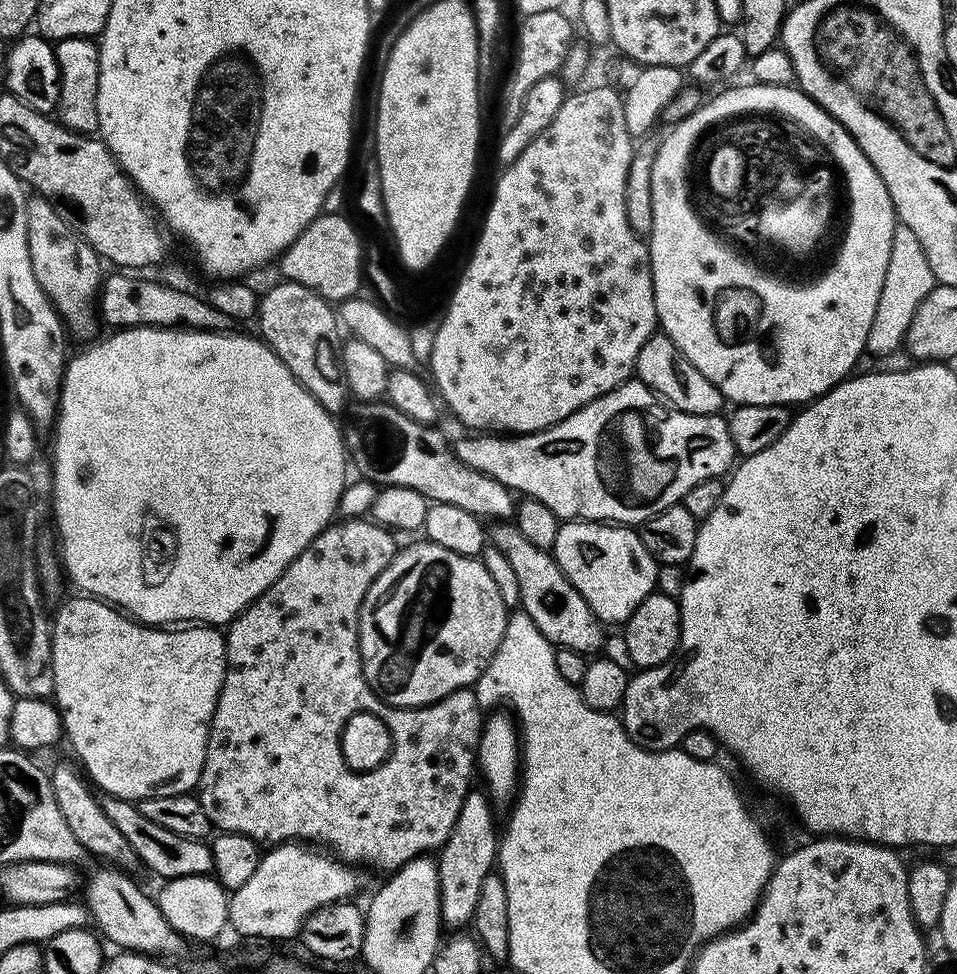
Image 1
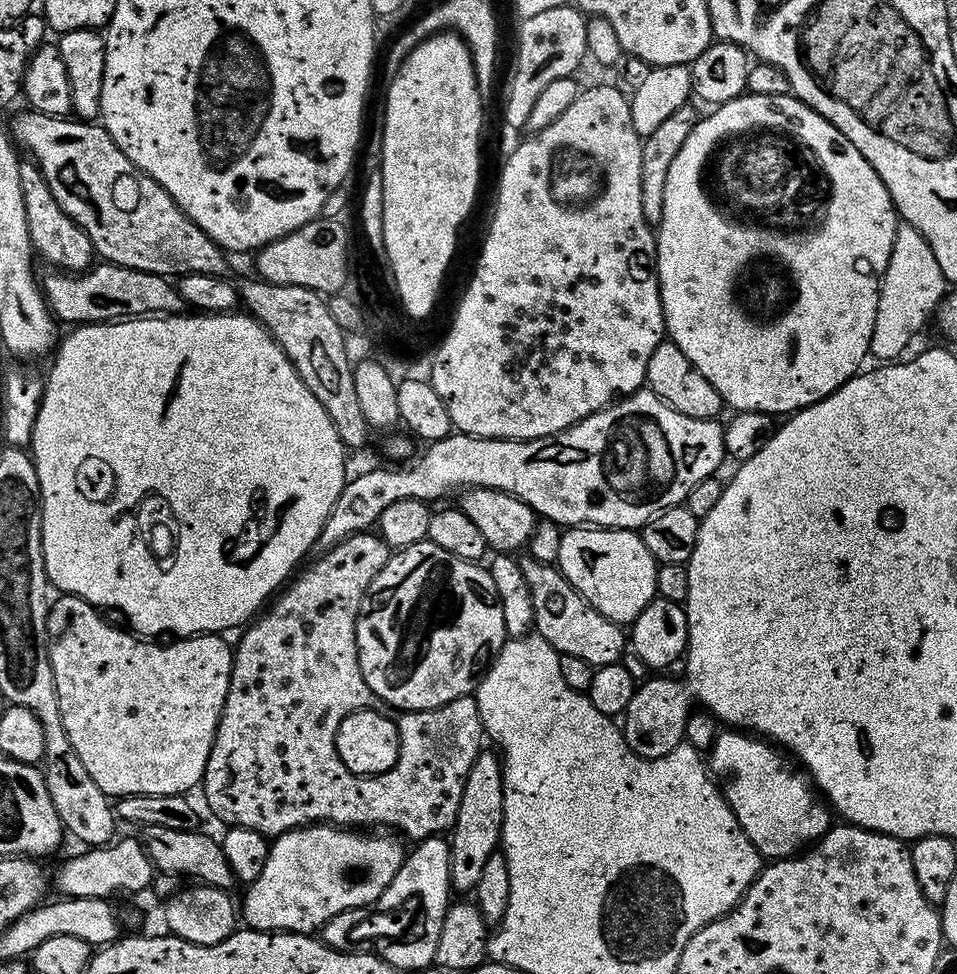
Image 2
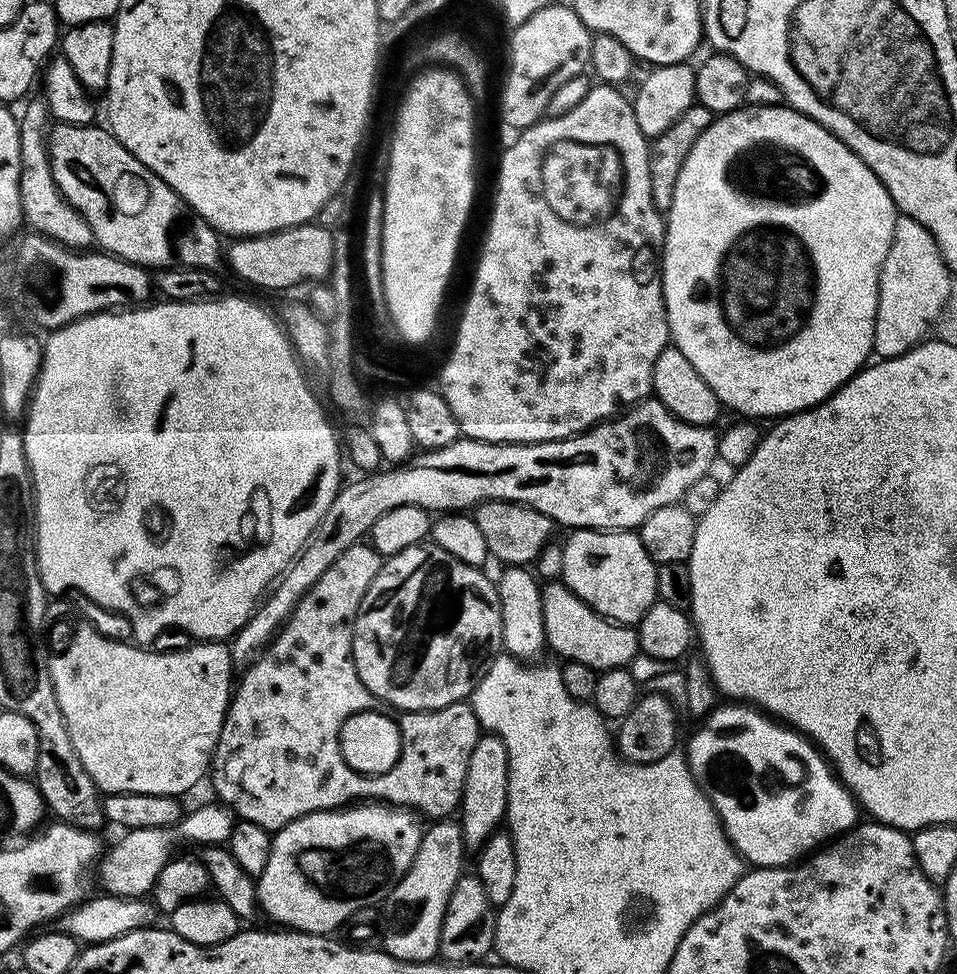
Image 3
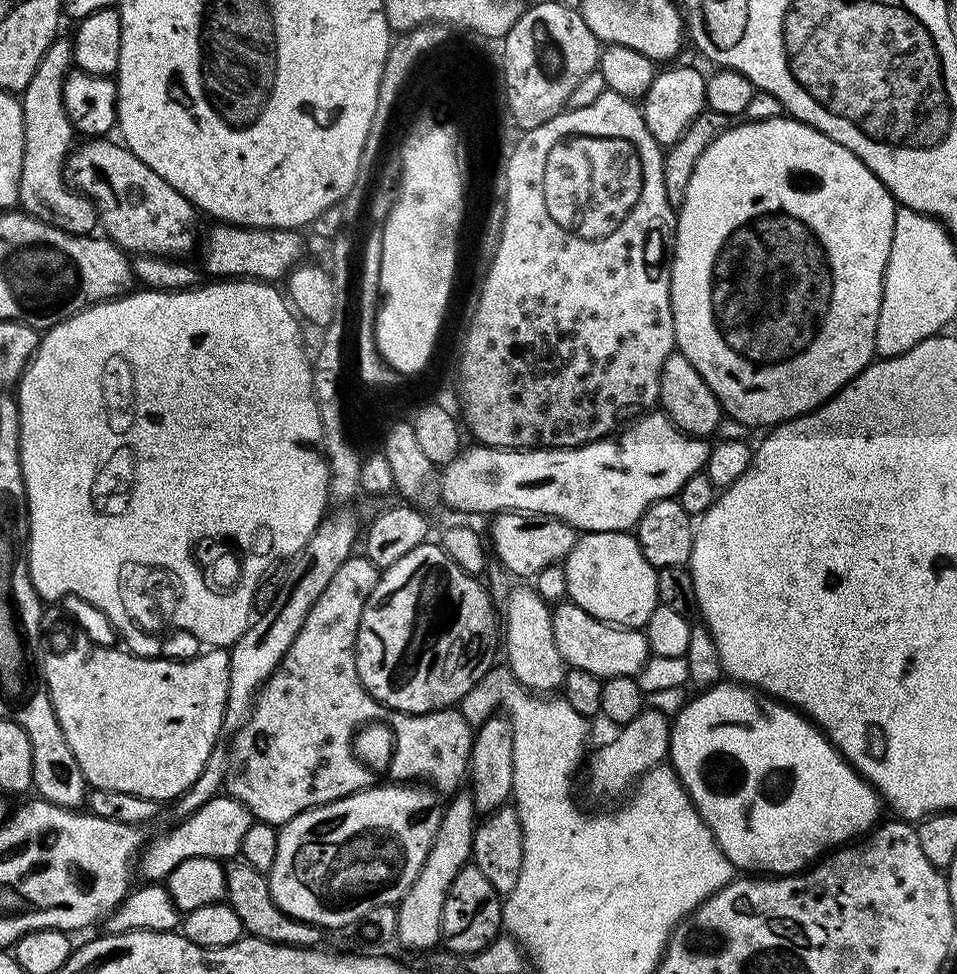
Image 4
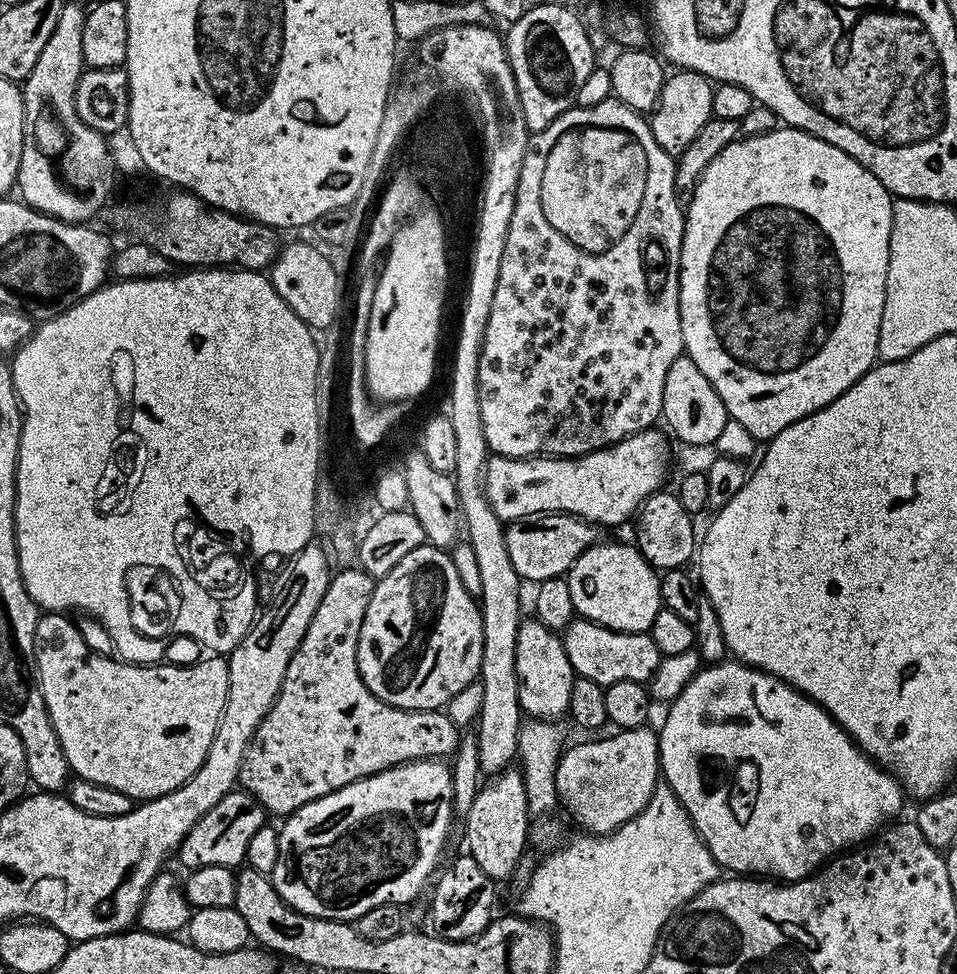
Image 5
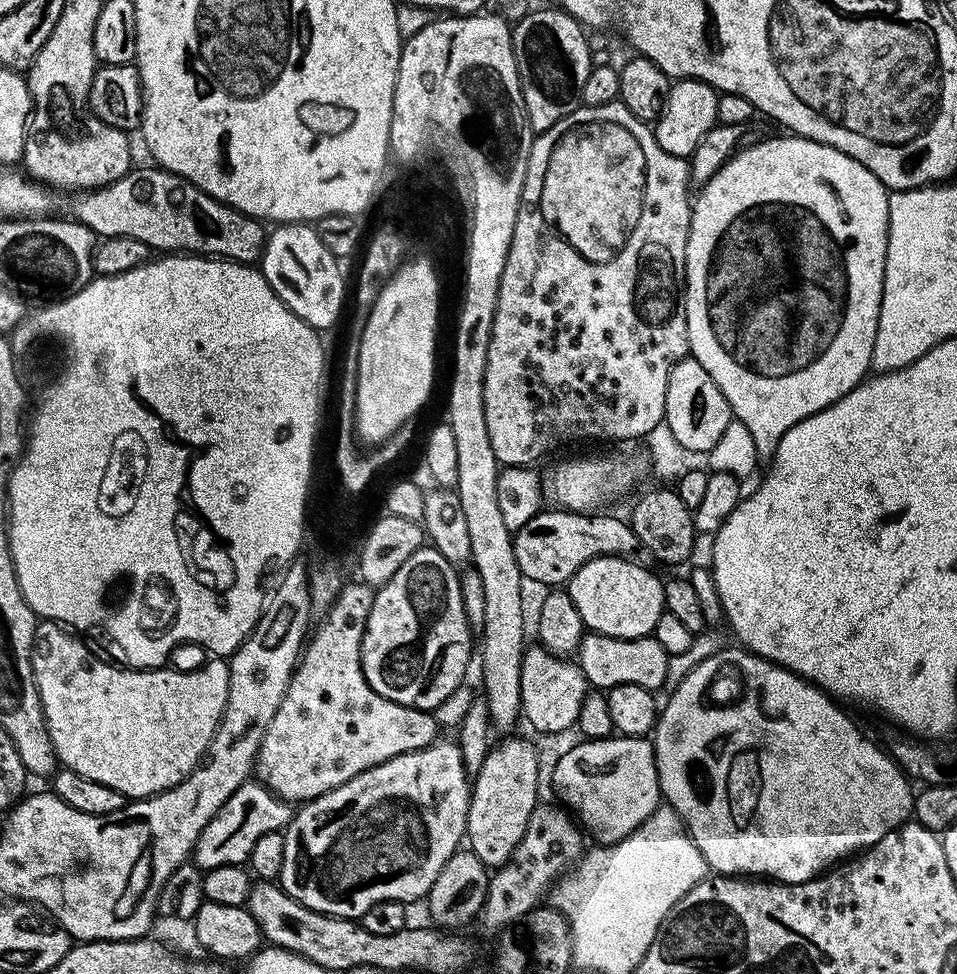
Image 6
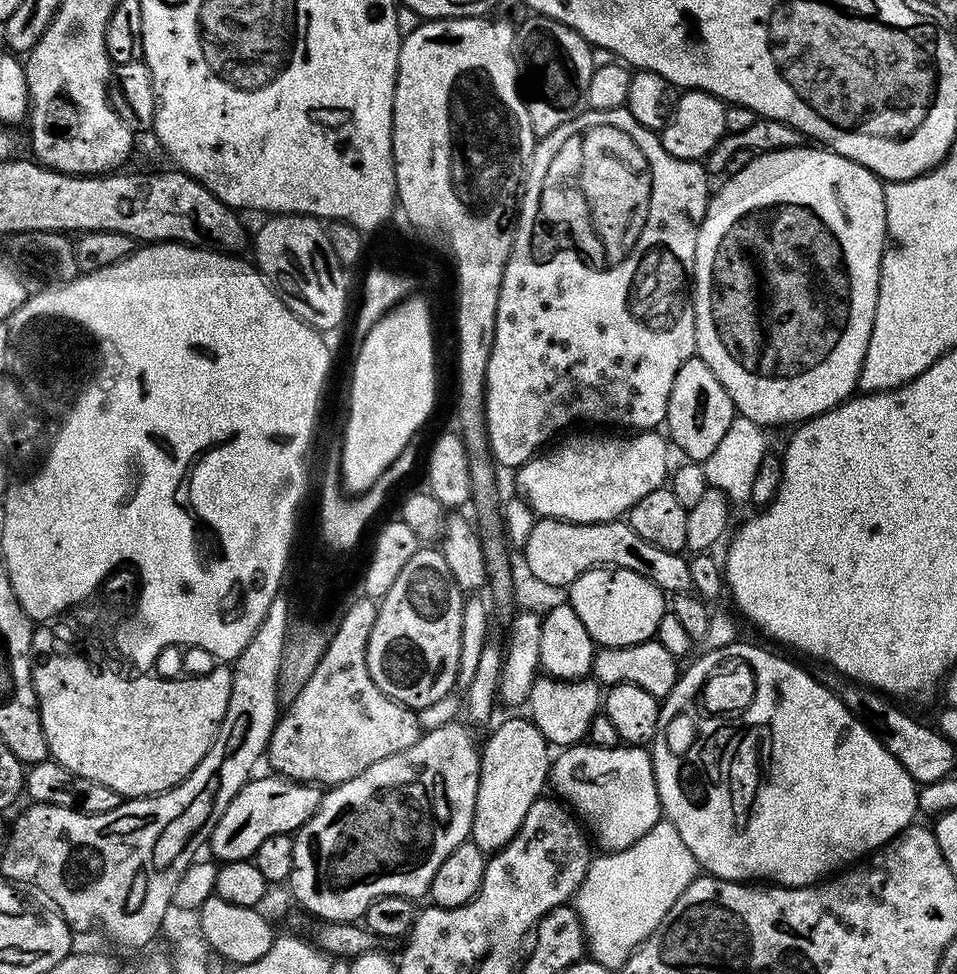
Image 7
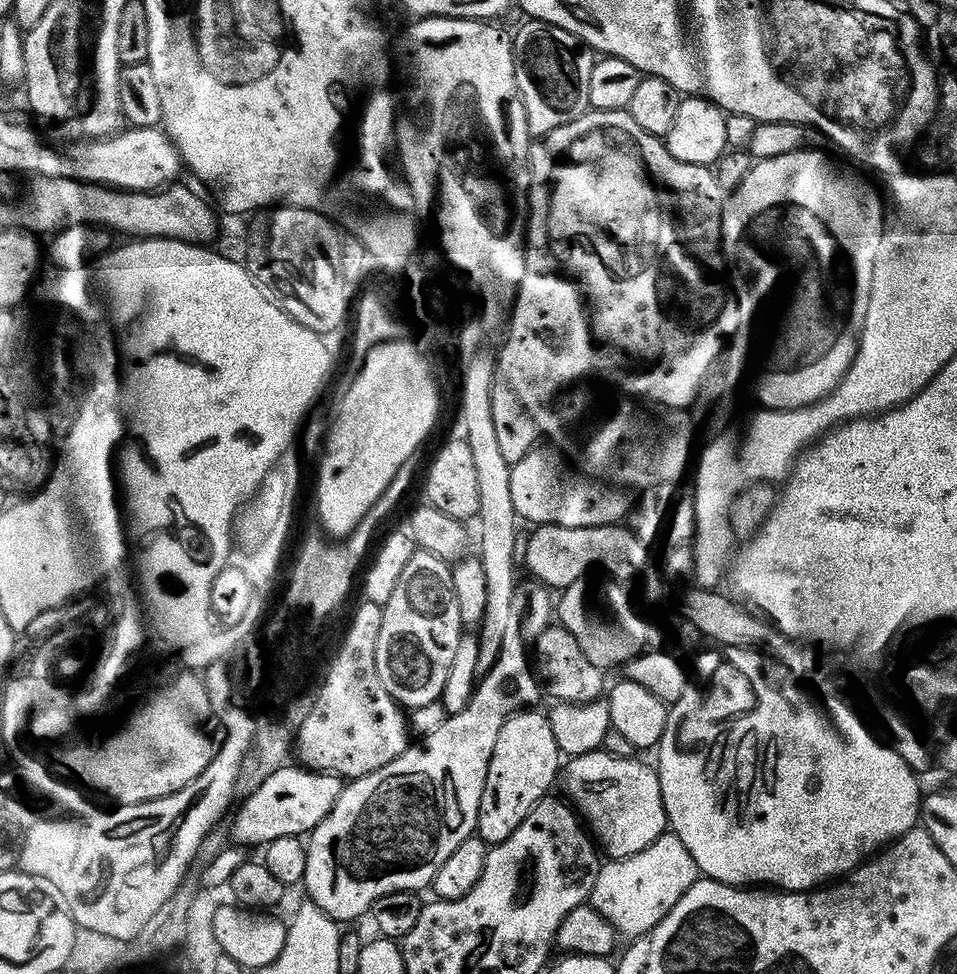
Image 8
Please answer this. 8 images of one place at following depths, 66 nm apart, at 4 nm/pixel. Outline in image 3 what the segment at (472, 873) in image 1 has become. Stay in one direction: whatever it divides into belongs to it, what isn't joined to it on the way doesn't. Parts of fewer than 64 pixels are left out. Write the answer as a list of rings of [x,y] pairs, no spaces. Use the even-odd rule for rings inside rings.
[[[481,734],[470,753],[470,766],[466,766],[466,782],[462,790],[458,823],[462,830],[464,847],[479,850],[488,837],[501,827],[508,811],[508,755],[506,742],[501,736]]]

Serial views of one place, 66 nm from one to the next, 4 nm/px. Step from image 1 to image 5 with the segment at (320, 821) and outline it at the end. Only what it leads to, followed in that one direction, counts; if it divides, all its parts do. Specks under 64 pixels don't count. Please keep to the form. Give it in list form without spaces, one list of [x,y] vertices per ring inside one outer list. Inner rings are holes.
[[[359,566],[337,571],[328,581],[326,594],[322,598],[322,602],[318,602],[318,610],[314,610],[314,618],[310,618],[310,626],[306,630],[298,650],[294,650],[294,654],[290,658],[290,666],[286,666],[286,678],[282,678],[282,686],[278,690],[276,700],[272,703],[272,709],[262,718],[262,722],[256,728],[254,738],[248,744],[244,761],[240,767],[239,787],[243,791],[249,792],[251,796],[255,796],[257,802],[264,808],[265,813],[272,815],[273,812],[274,815],[280,816],[279,818],[287,818],[302,806],[306,806],[342,786],[384,772],[388,768],[397,768],[399,764],[408,764],[411,760],[451,757],[455,753],[456,747],[460,745],[461,729],[449,718],[447,711],[416,712],[412,708],[395,708],[392,704],[387,704],[385,700],[379,700],[366,686],[366,682],[358,670],[356,651],[358,650],[358,634],[362,630],[362,622],[366,618],[366,606],[370,606],[370,598],[375,589],[376,580],[374,577]]]

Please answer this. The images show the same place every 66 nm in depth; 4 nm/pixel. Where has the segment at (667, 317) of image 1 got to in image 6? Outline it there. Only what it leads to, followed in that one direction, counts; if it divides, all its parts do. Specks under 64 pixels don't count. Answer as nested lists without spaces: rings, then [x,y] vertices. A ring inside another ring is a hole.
[[[795,134],[780,135],[784,136],[776,136],[773,140],[760,140],[757,144],[750,145],[751,143],[749,143],[747,146],[741,147],[739,151],[722,165],[718,170],[718,174],[714,174],[714,178],[710,178],[710,182],[703,184],[699,189],[700,197],[695,197],[692,206],[690,238],[686,242],[684,305],[686,306],[688,351],[691,359],[698,361],[702,366],[702,370],[706,370],[706,374],[710,374],[710,378],[714,378],[714,386],[718,386],[718,390],[722,390],[722,398],[726,398],[728,408],[732,411],[734,419],[742,426],[746,426],[750,437],[756,443],[756,451],[760,454],[764,454],[764,452],[765,454],[775,452],[780,441],[780,436],[786,434],[786,430],[790,430],[790,426],[794,426],[798,422],[810,418],[810,414],[818,414],[826,406],[838,402],[838,398],[842,398],[847,392],[854,390],[859,386],[861,380],[869,375],[870,369],[872,368],[872,355],[874,354],[874,338],[878,334],[878,318],[880,317],[880,307],[882,306],[884,271],[886,270],[886,246],[888,245],[888,192],[884,184],[878,182],[878,178],[874,178],[874,174],[870,174],[870,170],[866,170],[866,166],[854,162],[854,158],[850,158],[846,154],[842,154],[838,150],[826,146],[822,142],[807,140],[805,136],[797,136]]]

